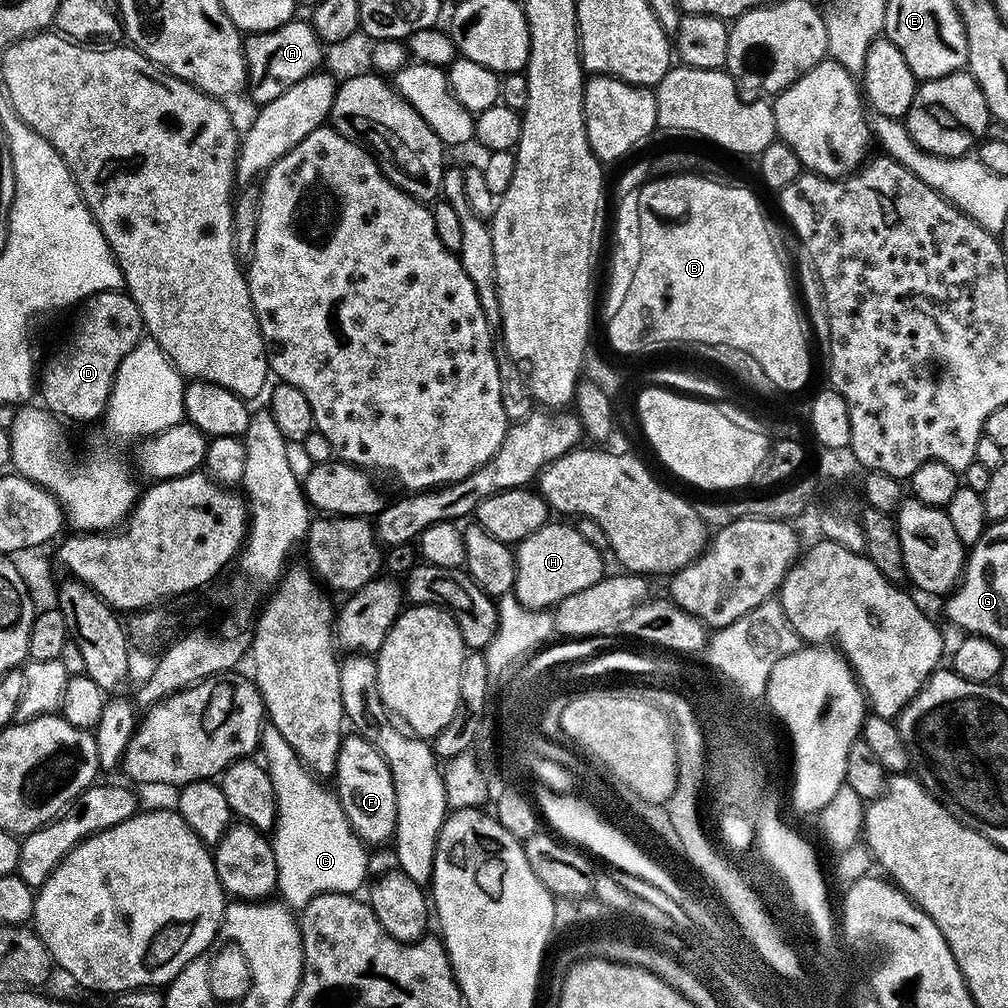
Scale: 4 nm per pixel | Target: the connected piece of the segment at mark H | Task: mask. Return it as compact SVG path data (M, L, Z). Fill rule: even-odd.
M549 522L515 549L517 580L514 593L522 606L552 610L571 595L590 589L606 576L602 552L586 542L575 526Z

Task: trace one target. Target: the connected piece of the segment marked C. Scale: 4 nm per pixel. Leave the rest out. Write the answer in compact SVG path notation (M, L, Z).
M274 727L264 729L262 756L263 752L277 798L277 820L270 841L277 858L278 892L284 895L283 903L293 910L304 910L314 898L331 892L343 896L359 893L359 888L369 883L369 849L350 826L339 795L320 785L323 783L304 767L290 742Z

